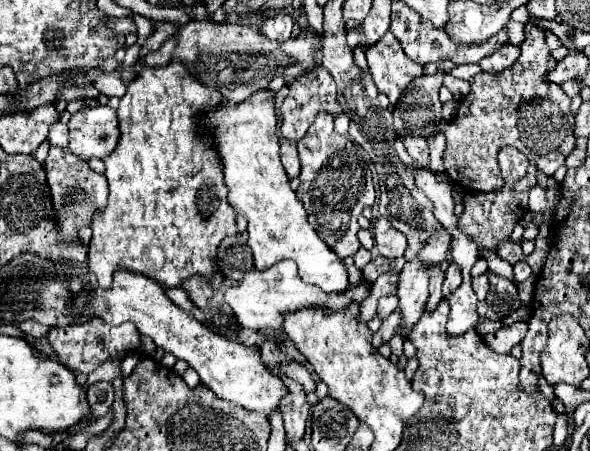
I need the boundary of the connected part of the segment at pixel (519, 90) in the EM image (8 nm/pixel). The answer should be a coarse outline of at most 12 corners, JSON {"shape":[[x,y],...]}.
{"shape":[[546,31],[470,79],[444,169],[462,191],[500,191],[496,153],[544,175],[574,149],[574,115]]}

